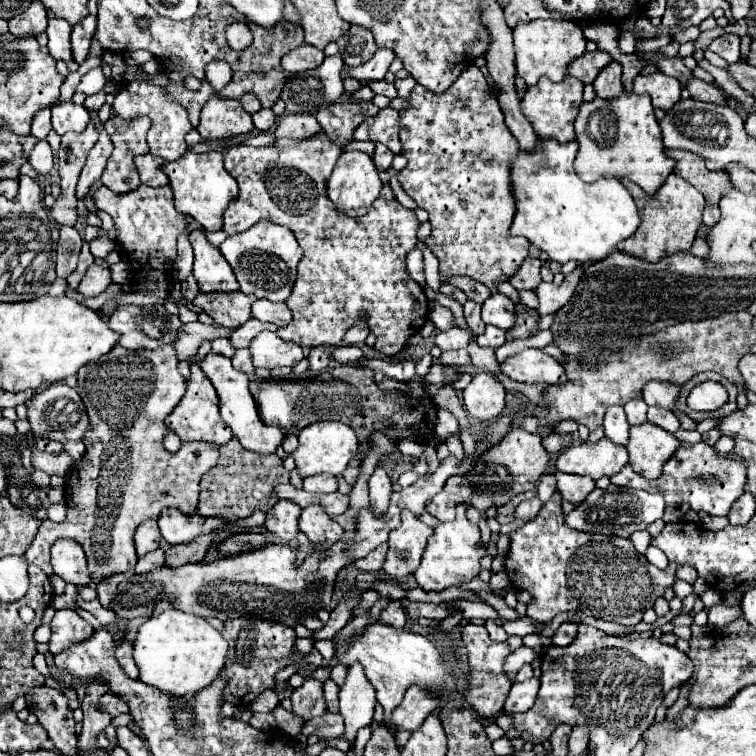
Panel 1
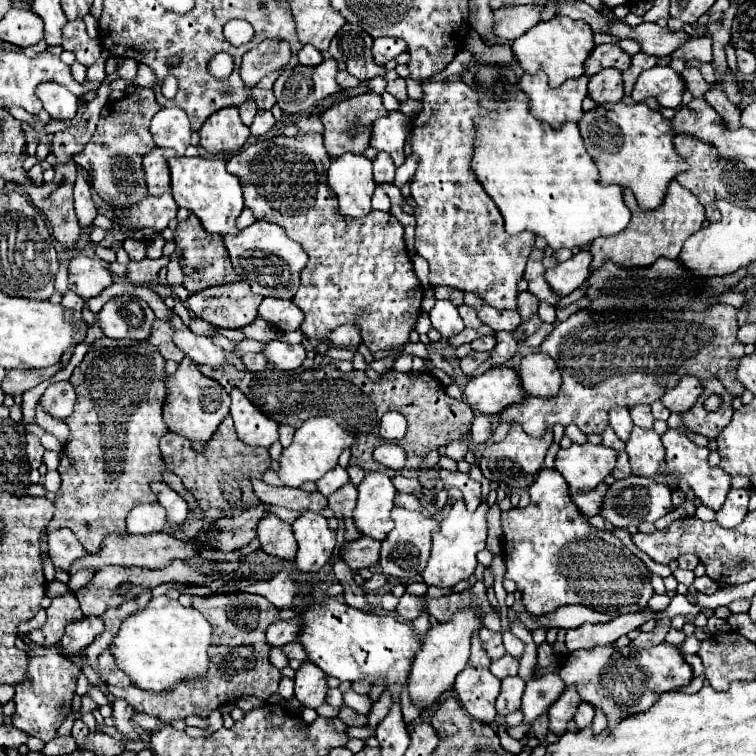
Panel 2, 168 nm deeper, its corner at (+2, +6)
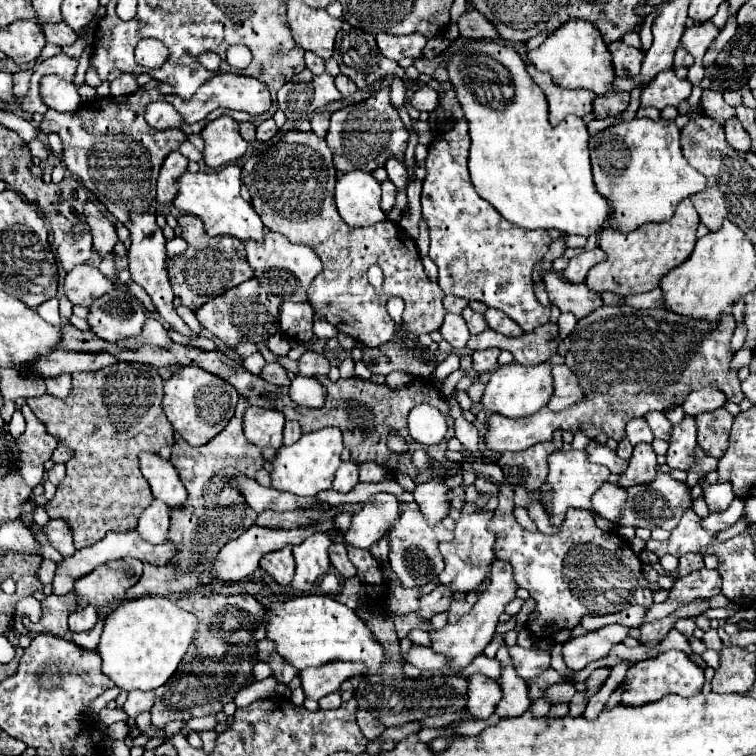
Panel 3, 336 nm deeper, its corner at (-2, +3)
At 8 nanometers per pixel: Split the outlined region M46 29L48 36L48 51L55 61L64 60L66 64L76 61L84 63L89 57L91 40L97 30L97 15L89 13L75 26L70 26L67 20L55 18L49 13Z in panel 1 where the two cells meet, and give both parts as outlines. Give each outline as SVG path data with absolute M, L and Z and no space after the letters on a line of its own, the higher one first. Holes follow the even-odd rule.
M49 13L49 21L46 29L48 36L48 51L55 61L64 60L66 64L71 64L74 61L71 47L71 32L72 27L67 20L55 18Z
M92 13L86 15L84 19L72 27L71 47L74 61L78 64L84 63L84 60L89 57L91 40L95 37L95 30L97 30L97 15Z

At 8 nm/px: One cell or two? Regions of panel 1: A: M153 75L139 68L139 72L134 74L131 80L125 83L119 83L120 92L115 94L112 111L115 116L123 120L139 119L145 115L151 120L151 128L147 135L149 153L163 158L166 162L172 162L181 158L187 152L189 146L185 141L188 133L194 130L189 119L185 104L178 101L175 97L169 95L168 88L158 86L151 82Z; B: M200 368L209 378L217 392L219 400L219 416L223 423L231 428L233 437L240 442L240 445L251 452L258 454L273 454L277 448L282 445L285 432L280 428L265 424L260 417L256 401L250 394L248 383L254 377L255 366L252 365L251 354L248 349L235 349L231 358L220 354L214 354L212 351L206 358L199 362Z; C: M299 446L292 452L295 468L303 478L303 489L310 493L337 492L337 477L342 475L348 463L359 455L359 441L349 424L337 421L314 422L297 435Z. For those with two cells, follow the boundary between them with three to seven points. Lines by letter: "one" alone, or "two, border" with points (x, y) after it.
A: one
B: two, border (231, 358), (230, 363), (236, 369), (252, 376)
C: two, border (337, 476), (332, 473), (322, 472), (307, 475), (303, 479)

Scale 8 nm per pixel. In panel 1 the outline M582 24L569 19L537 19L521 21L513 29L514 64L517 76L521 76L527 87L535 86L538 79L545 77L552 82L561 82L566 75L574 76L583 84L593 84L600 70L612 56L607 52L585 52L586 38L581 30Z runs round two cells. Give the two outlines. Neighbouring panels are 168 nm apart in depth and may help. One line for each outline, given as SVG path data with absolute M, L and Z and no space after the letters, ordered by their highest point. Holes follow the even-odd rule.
M537 19L530 21L521 21L513 29L513 48L515 53L514 64L517 76L521 76L526 82L527 87L535 86L538 79L545 77L552 82L561 82L567 75L567 66L571 60L579 58L585 53L586 38L581 30L582 24L569 19Z
M600 49L594 52L585 52L579 58L571 60L570 65L567 66L567 75L574 76L585 85L593 84L600 70L609 62L613 62L612 56Z

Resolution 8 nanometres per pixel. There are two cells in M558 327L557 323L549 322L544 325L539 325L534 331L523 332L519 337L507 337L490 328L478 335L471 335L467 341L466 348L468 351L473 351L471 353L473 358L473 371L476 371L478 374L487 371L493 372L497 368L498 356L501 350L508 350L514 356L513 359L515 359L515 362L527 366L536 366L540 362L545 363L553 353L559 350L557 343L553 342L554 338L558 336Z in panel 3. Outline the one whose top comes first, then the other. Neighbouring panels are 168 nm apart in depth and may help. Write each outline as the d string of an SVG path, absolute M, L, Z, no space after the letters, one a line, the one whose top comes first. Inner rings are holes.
M546 323L539 325L531 332L523 332L519 337L507 337L494 331L486 329L478 335L469 337L466 348L468 351L497 348L508 350L514 356L515 362L527 366L536 366L540 362L545 363L553 355L559 346L553 342L558 336L557 323Z
M497 348L481 349L473 351L471 356L473 358L473 371L478 374L495 370L497 368L498 356L501 350Z

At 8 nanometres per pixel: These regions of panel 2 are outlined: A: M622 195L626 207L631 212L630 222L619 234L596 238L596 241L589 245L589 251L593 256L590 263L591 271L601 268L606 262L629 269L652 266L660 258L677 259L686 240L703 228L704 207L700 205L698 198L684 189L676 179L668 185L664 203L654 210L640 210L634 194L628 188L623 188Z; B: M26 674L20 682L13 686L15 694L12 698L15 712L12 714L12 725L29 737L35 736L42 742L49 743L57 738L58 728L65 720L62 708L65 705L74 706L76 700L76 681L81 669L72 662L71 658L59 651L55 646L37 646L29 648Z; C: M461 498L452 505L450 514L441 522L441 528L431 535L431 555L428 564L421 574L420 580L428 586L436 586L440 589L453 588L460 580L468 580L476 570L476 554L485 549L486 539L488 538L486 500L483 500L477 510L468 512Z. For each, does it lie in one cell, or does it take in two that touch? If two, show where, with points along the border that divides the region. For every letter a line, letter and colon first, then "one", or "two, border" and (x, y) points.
A: one
B: one
C: one

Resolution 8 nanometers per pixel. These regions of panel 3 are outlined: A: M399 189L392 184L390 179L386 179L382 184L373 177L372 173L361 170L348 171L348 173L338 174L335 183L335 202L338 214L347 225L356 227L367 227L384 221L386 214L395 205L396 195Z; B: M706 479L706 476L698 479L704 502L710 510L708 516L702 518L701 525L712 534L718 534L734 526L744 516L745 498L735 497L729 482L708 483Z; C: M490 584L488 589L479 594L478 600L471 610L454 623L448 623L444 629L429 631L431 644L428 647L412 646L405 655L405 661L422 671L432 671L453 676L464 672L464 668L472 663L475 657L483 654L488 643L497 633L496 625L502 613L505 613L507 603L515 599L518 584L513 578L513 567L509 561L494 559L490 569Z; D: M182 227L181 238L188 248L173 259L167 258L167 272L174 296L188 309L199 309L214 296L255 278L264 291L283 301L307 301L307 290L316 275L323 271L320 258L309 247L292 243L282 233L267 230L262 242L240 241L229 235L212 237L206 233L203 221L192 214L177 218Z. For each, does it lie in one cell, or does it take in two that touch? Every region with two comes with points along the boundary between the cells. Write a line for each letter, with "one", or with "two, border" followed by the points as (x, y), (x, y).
A: two, border (381, 184), (379, 204), (385, 214)
B: two, border (735, 497), (722, 511), (710, 512)
C: two, border (428, 646), (441, 654), (446, 660), (446, 663), (439, 671)
D: two, border (244, 242), (245, 259), (247, 265), (252, 270), (253, 277)

